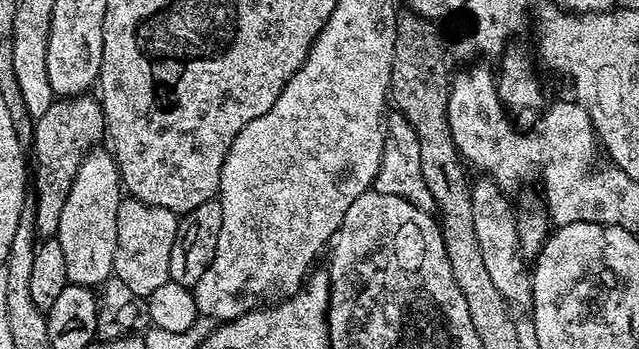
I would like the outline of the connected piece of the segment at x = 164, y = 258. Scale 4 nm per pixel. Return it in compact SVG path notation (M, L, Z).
M131 196L125 197L117 210L117 250L114 252L112 274L147 300L170 280L170 252L174 252L179 227L180 218L174 212Z

